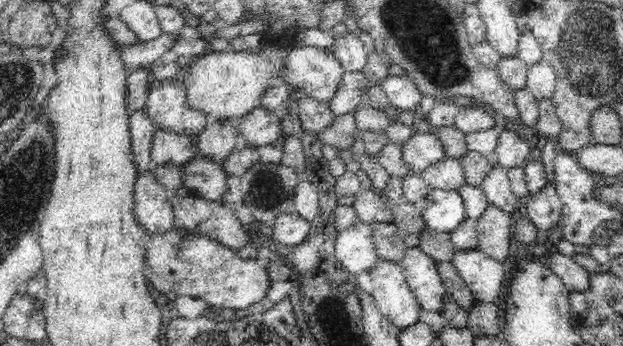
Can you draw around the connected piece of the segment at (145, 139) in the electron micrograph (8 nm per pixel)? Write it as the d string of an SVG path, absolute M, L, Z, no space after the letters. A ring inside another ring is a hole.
M142 110L133 111L129 118L132 160L138 176L148 171L151 166L150 151L153 135L157 131L148 115Z

